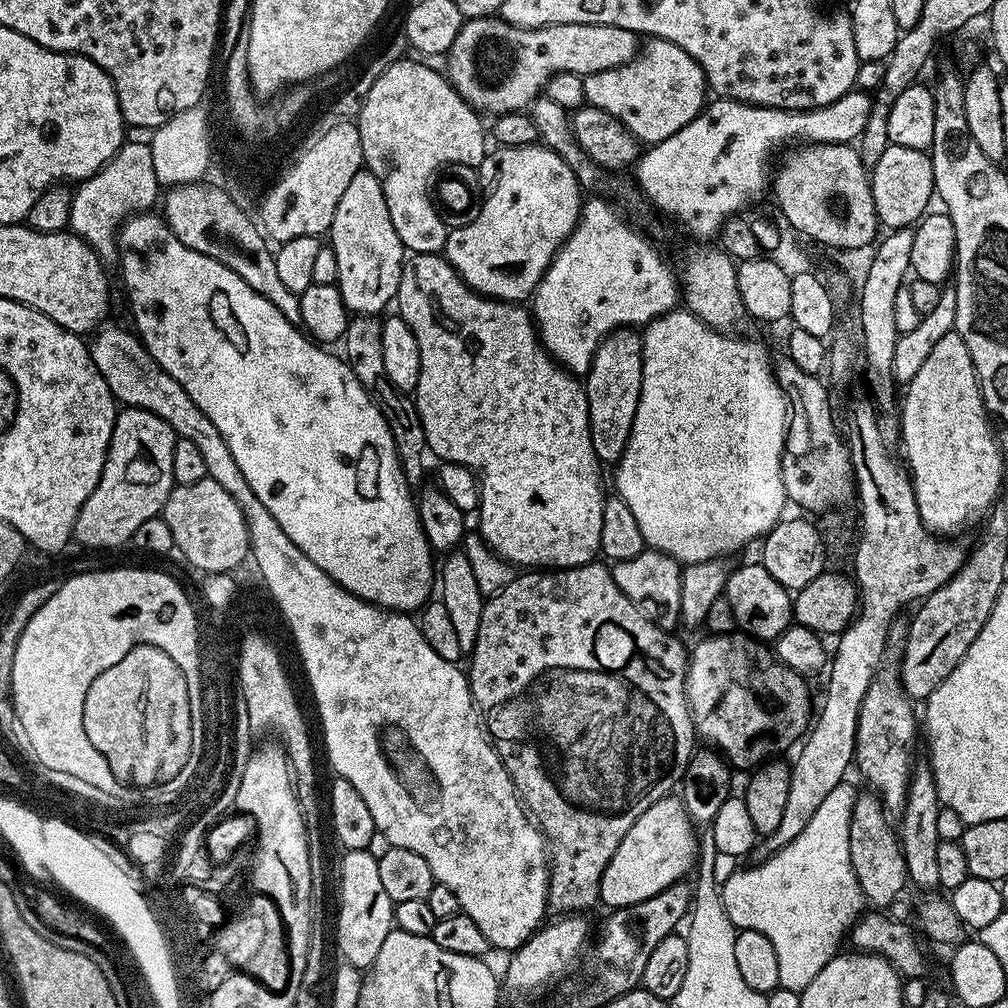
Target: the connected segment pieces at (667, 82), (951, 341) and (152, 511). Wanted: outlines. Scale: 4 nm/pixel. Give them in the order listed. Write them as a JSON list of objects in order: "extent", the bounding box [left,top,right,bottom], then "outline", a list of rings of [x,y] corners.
[{"extent":[584,38,710,146],"outline":[[[655,38],[645,44],[648,45],[645,48],[643,45],[632,59],[617,68],[585,76],[584,99],[591,107],[618,118],[641,145],[651,146],[670,138],[670,134],[678,134],[682,126],[704,111],[710,89],[704,71],[682,46]]]},{"extent":[899,330,1006,534],"outline":[[[954,330],[942,334],[934,350],[930,350],[926,362],[922,362],[918,374],[914,374],[914,378],[903,389],[899,443],[904,444],[904,456],[908,459],[906,468],[912,477],[918,514],[929,532],[952,534],[948,532],[963,524],[974,523],[992,508],[997,499],[995,496],[1000,492],[1000,483],[1004,480],[1006,456],[1000,450],[997,433],[990,423],[988,411],[984,409],[970,350],[966,350],[966,342],[962,342]]]},{"extent":[72,406,177,548],"outline":[[[124,406],[117,411],[98,486],[80,507],[72,527],[75,543],[88,548],[127,545],[142,522],[161,515],[174,487],[172,451],[177,439],[169,424],[146,410]]]}]

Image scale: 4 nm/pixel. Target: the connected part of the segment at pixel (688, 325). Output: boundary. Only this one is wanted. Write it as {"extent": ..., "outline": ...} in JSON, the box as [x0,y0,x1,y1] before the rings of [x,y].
{"extent":[614,310,790,566],"outline":[[[673,310],[662,314],[658,319],[649,322],[642,332],[644,341],[642,390],[638,398],[638,410],[634,414],[634,426],[626,442],[626,450],[619,464],[614,468],[616,472],[614,492],[615,495],[624,499],[626,506],[630,506],[630,511],[638,522],[638,530],[642,530],[645,545],[649,549],[673,556],[684,566],[731,557],[731,552],[746,547],[751,540],[759,541],[767,536],[768,531],[775,524],[780,523],[785,515],[786,497],[780,471],[782,470],[784,439],[788,436],[790,400],[776,378],[773,361],[771,359],[768,361],[767,350],[756,340],[735,340],[734,337],[735,335],[732,334],[725,335],[722,332],[715,332],[713,328],[703,324],[693,312],[687,310]]]}

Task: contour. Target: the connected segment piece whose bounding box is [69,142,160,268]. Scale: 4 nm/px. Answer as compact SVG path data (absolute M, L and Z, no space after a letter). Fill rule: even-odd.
M150 143L121 144L115 156L95 175L81 181L77 188L72 195L69 229L91 245L92 251L105 267L117 267L122 255L117 240L120 224L124 222L126 215L149 209L146 207L155 200L160 191Z

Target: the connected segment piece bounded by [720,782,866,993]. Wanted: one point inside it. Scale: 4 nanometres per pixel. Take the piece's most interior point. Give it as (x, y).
(805, 898)

